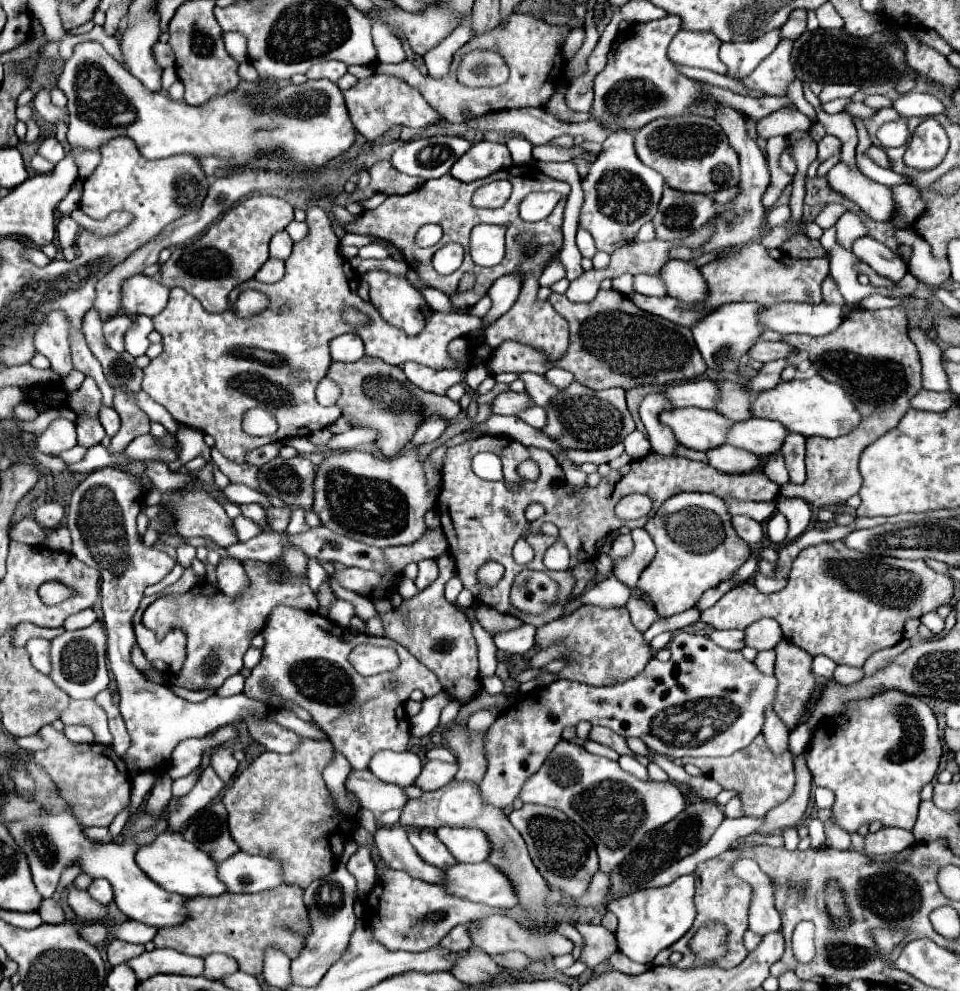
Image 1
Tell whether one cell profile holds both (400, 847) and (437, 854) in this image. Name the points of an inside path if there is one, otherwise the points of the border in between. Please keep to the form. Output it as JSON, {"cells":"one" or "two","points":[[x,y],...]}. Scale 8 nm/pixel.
{"cells":"two","points":[[408,828],[408,840],[418,853],[418,856],[424,862],[443,869]]}

